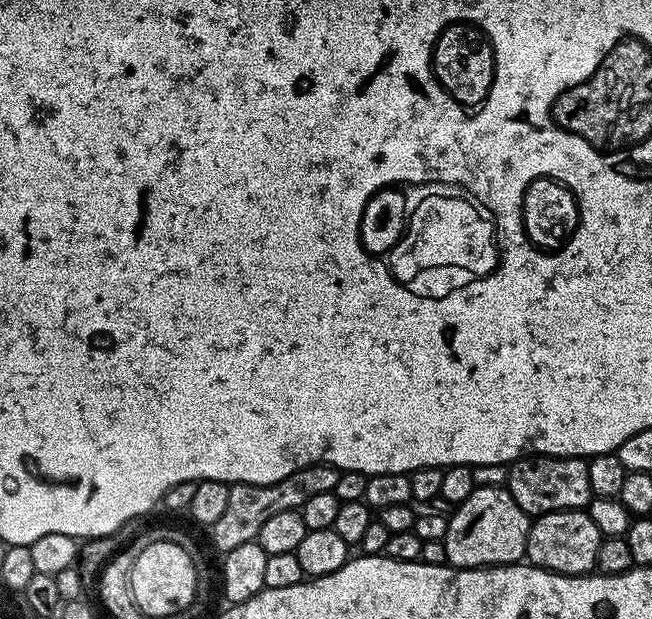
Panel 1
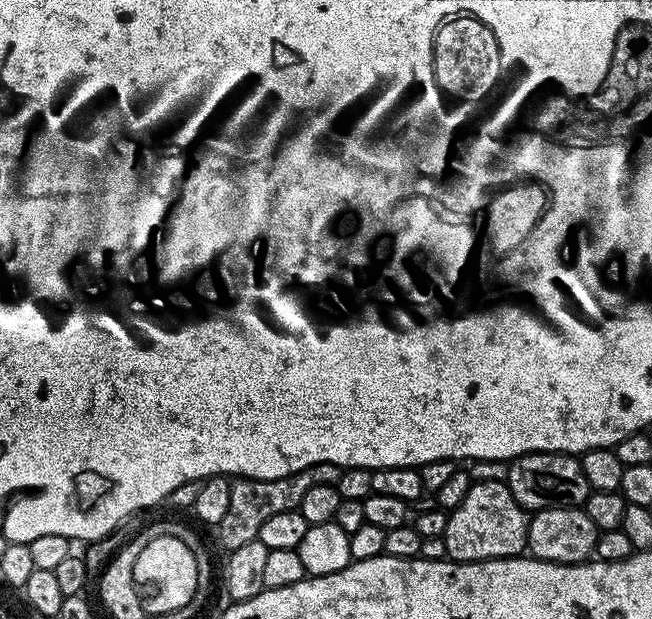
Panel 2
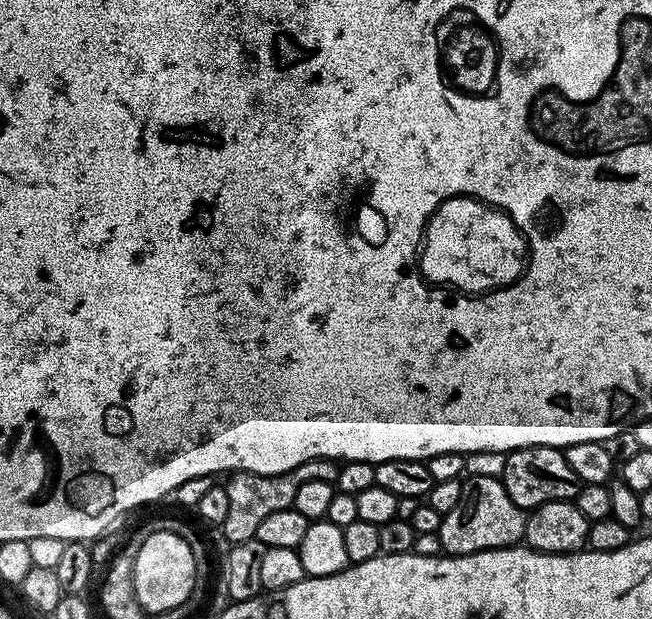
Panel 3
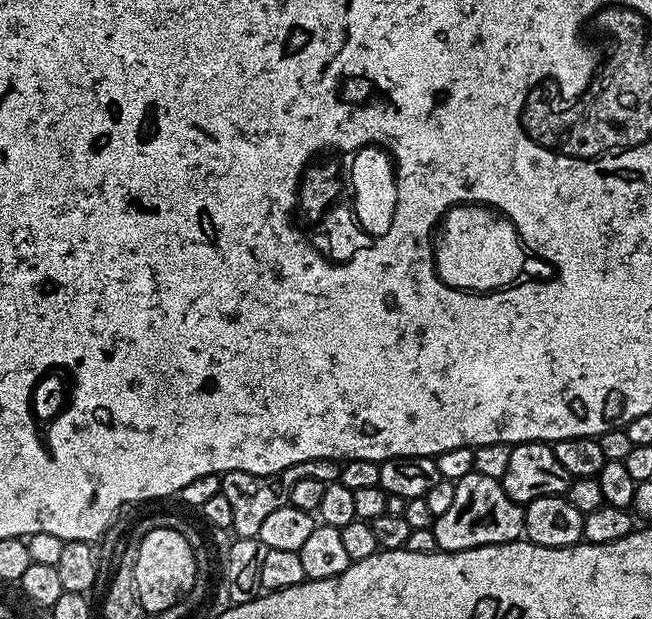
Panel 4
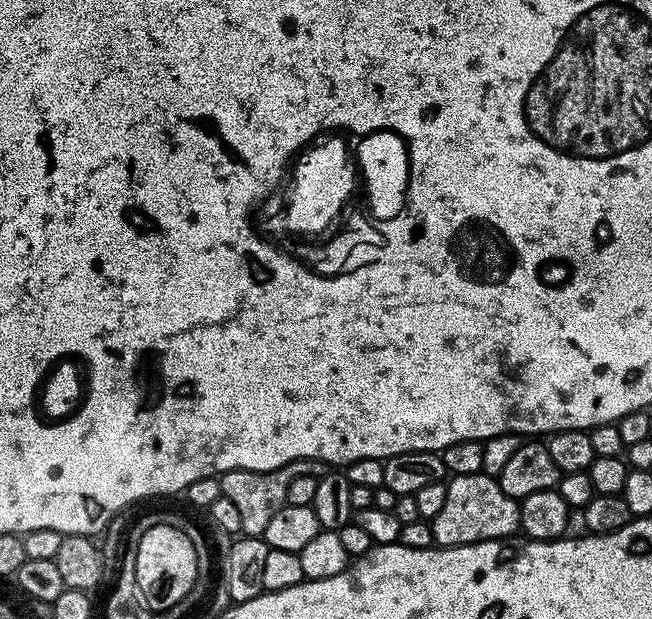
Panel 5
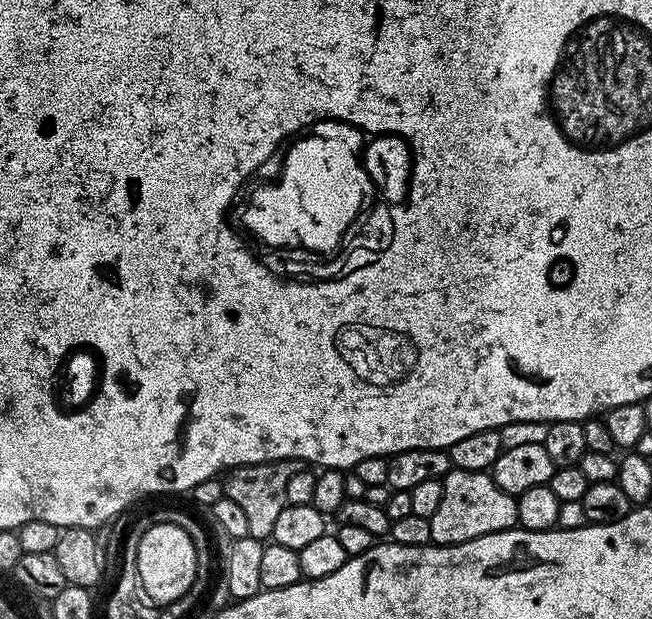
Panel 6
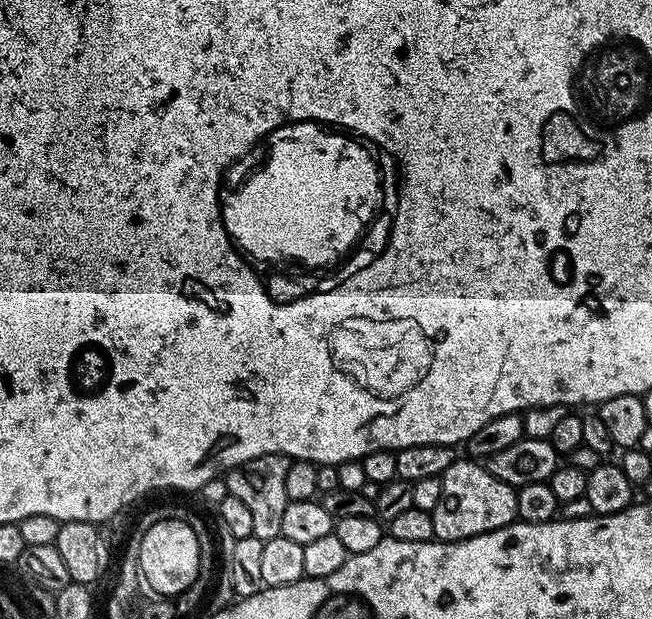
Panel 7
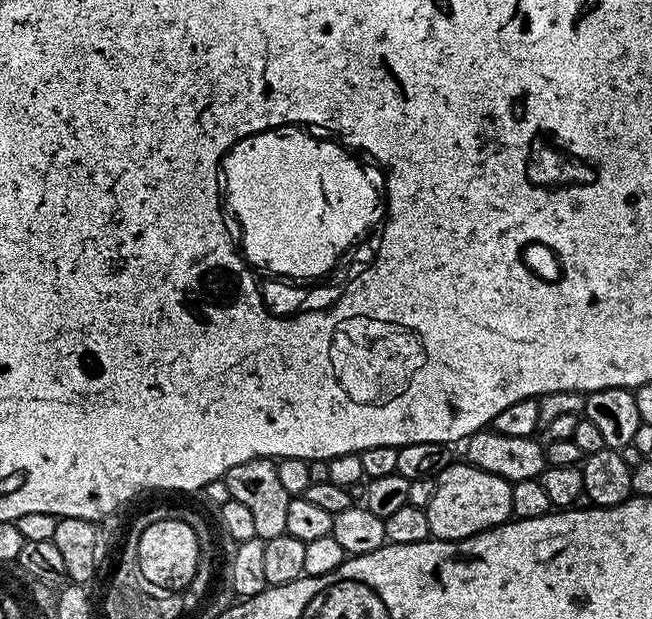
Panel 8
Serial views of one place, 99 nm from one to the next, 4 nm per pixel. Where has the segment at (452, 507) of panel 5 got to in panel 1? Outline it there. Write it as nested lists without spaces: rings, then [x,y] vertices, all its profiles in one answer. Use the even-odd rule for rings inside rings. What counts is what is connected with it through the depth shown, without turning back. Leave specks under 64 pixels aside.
[[[507,487],[475,488],[470,498],[455,505],[454,511],[448,516],[448,529],[443,539],[448,564],[454,568],[494,568],[523,561],[529,523],[530,517],[522,510],[522,506],[518,506],[518,502],[514,502]]]

